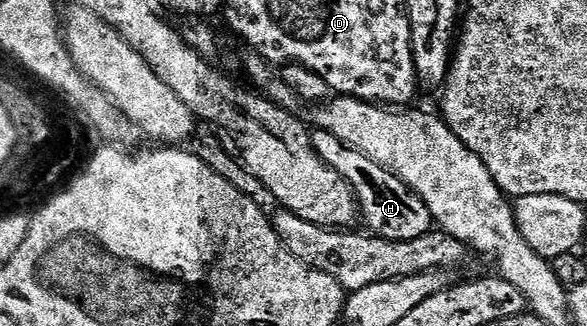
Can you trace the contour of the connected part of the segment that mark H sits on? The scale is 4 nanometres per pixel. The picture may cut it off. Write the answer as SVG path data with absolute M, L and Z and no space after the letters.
M319 128L312 130L313 146L317 153L327 162L347 183L351 183L353 194L357 197L360 216L369 224L368 232L378 237L386 237L388 241L406 241L407 239L419 239L419 235L430 232L435 222L431 211L427 211L427 203L419 199L417 193L413 193L390 169L375 163L367 155L363 155L352 145L335 139L327 131Z

